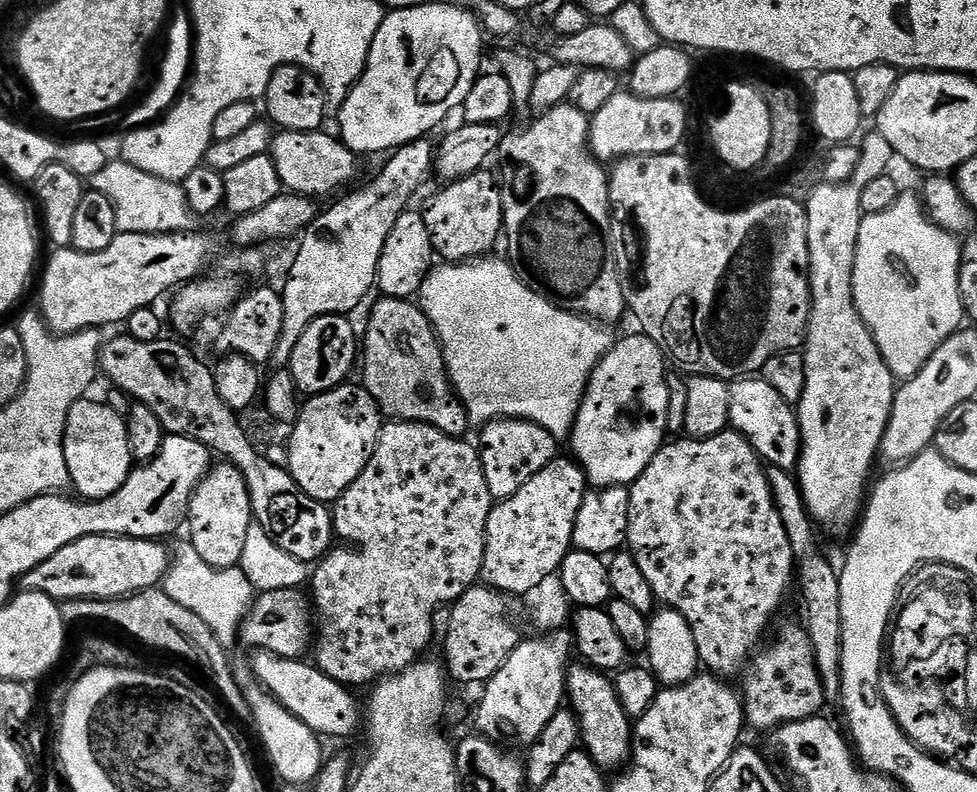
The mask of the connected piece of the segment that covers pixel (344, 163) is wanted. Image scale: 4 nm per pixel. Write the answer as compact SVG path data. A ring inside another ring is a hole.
M280 130L273 135L270 155L274 164L278 166L281 185L289 193L309 198L321 198L320 196L328 196L331 192L343 193L349 187L347 184L356 176L358 156L344 145L343 140L333 133L332 136L328 130L318 132Z

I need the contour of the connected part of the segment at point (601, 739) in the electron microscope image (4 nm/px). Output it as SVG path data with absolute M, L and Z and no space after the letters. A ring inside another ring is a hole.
M579 667L567 669L566 696L570 701L571 711L576 713L580 723L583 747L601 769L616 767L619 769L629 763L632 755L633 721L626 714L626 710L622 710L622 702L618 702L615 683L605 673L597 672L595 668Z

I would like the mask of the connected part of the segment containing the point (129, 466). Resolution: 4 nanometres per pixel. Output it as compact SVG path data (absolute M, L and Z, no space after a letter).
M91 398L78 401L70 410L70 418L66 418L64 453L72 479L71 487L77 488L81 492L79 495L88 502L105 500L114 494L134 467L125 417L119 416L106 402L100 401L99 404Z

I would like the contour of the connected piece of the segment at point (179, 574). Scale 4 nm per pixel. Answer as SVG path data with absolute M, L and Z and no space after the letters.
M175 537L169 541L168 549L171 562L169 575L162 581L164 591L174 601L194 611L194 614L210 627L218 638L219 645L225 651L231 651L232 647L239 643L240 627L252 604L255 603L256 591L253 584L239 566L212 568L208 562L199 557L198 550L194 548L191 539Z

